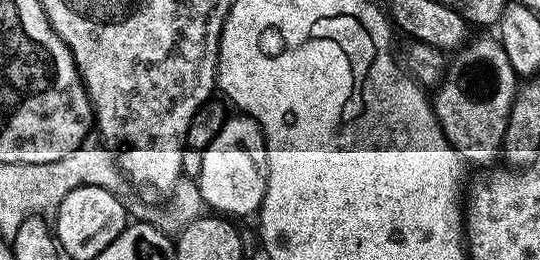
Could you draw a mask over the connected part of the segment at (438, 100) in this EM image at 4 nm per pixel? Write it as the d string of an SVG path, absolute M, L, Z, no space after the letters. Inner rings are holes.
M496 36L476 37L454 56L458 56L454 61L452 58L445 80L436 86L431 100L445 138L457 148L462 158L470 166L489 167L496 162L493 160L498 160L501 152L503 131L507 131L507 119L519 88L519 78Z

